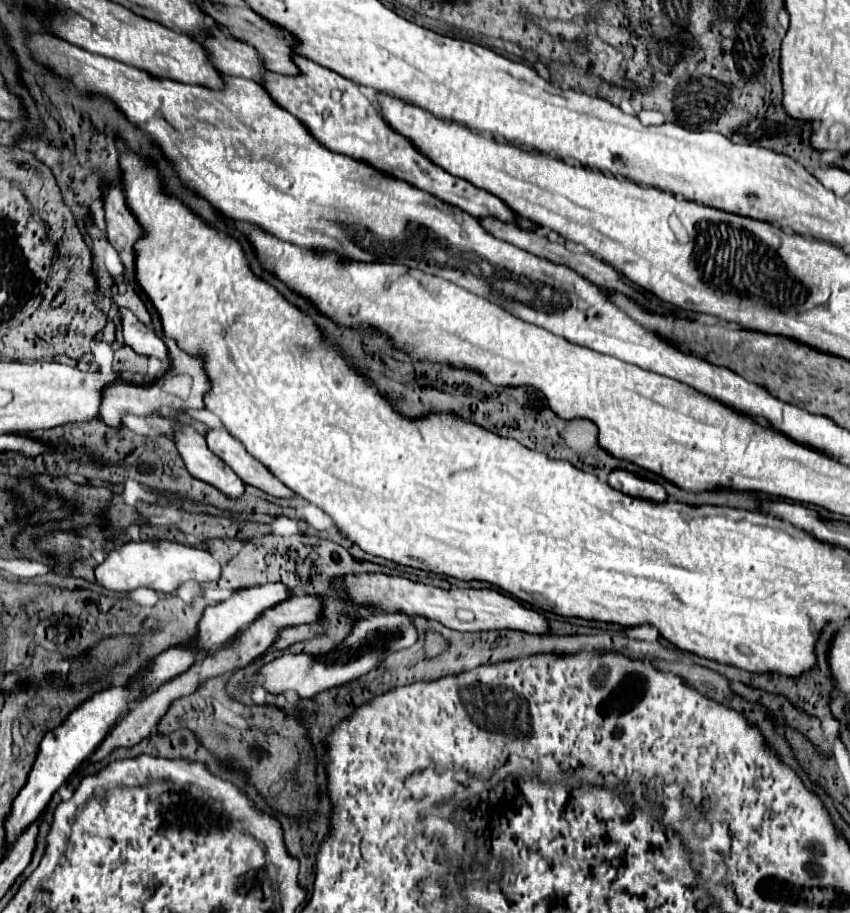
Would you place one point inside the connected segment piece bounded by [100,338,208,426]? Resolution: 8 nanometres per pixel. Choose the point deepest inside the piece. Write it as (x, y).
(184, 387)

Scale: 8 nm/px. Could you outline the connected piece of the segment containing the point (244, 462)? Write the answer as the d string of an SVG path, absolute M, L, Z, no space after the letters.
M210 428L206 434L208 440L208 448L220 456L246 484L252 484L264 492L268 492L270 496L292 496L292 492L256 458L252 458L246 448L234 438L230 436L226 430L222 428Z

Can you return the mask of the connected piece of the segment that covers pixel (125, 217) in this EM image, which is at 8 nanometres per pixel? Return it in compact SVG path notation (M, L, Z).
M120 188L106 190L104 200L104 220L106 220L106 236L108 242L116 248L126 274L134 274L134 256L132 256L132 244L140 238L140 226L128 206L124 204L124 194Z

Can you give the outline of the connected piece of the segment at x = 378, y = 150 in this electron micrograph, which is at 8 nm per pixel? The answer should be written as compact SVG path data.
M298 56L296 64L302 70L300 76L282 76L282 74L268 72L266 74L266 90L282 108L286 108L294 116L298 116L324 146L328 146L334 152L364 160L364 162L376 166L378 170L394 174L396 178L402 178L402 180L410 182L412 186L426 190L448 204L460 206L462 210L466 210L478 218L492 216L492 218L498 218L500 222L514 222L518 228L528 230L528 232L540 230L538 224L534 224L526 218L518 218L516 212L512 212L510 206L506 206L498 196L494 196L482 188L476 188L474 184L470 184L464 178L448 174L446 170L442 170L440 166L430 162L430 158L422 156L422 152L410 142L410 138L404 138L402 134L398 134L382 118L376 102L370 98L376 94L374 90L362 88L362 86L354 84L352 80L346 80L346 78L334 74L332 70L318 66L316 62L310 62L310 58Z

